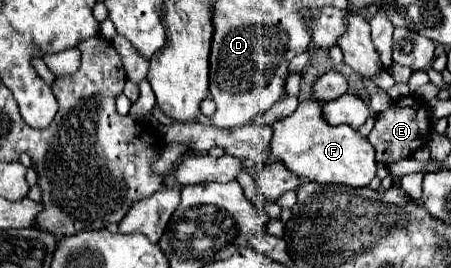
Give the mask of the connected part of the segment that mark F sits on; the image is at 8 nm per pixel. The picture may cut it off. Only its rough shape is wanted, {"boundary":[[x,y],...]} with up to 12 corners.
{"boundary":[[305,99],[273,123],[271,153],[315,183],[365,187],[375,149]]}

